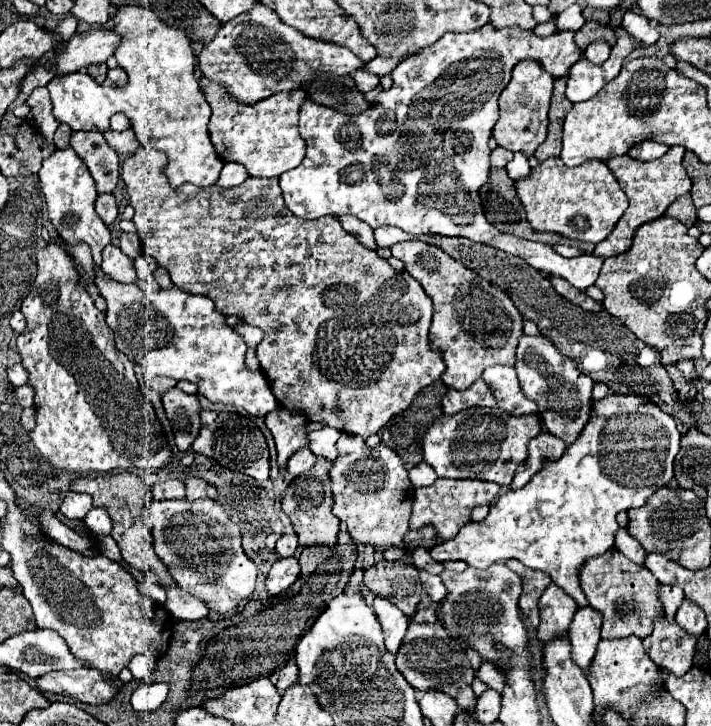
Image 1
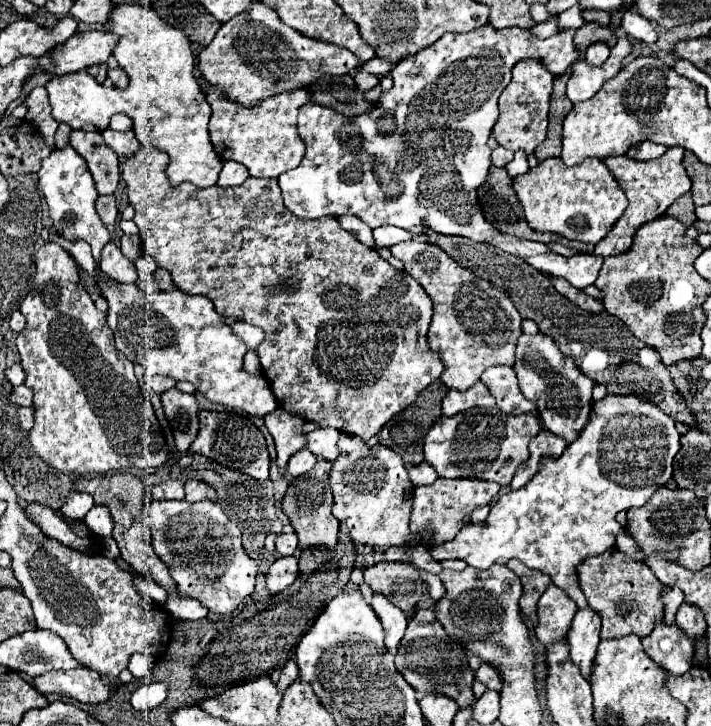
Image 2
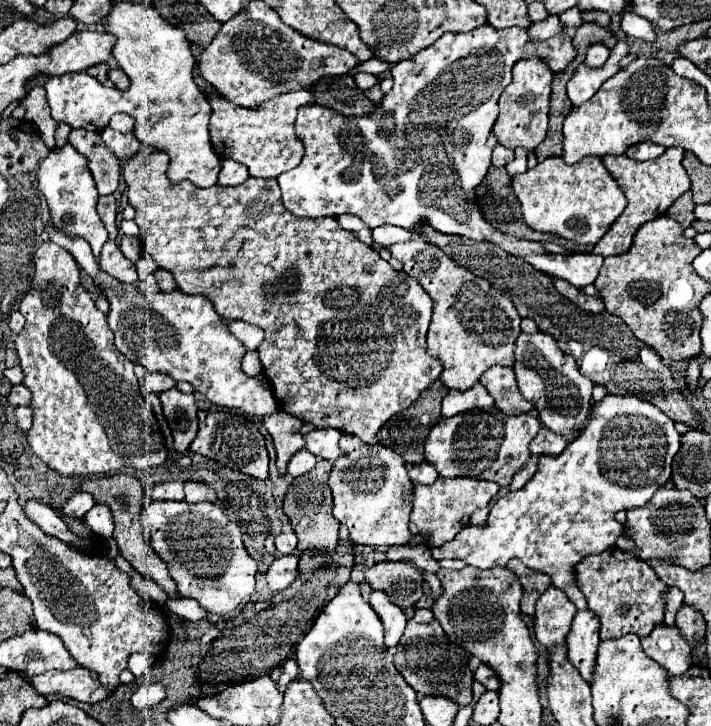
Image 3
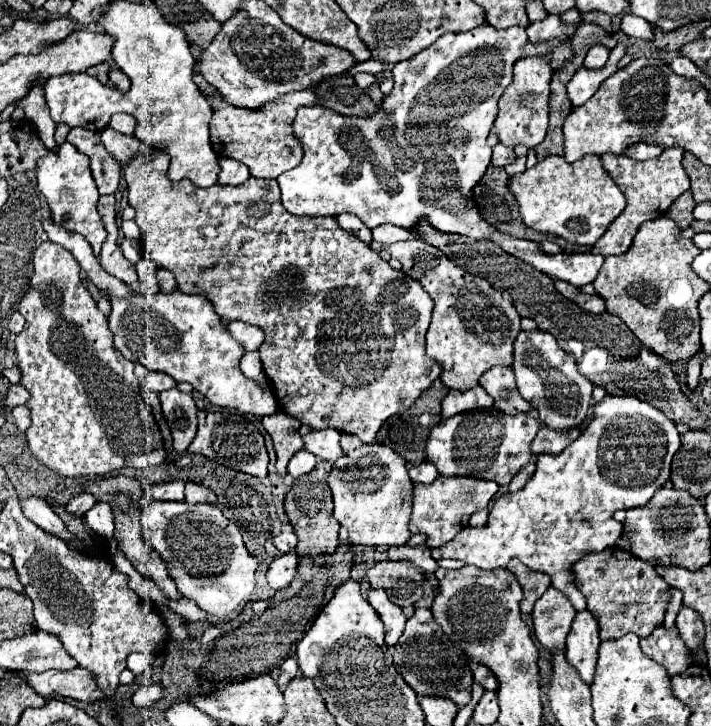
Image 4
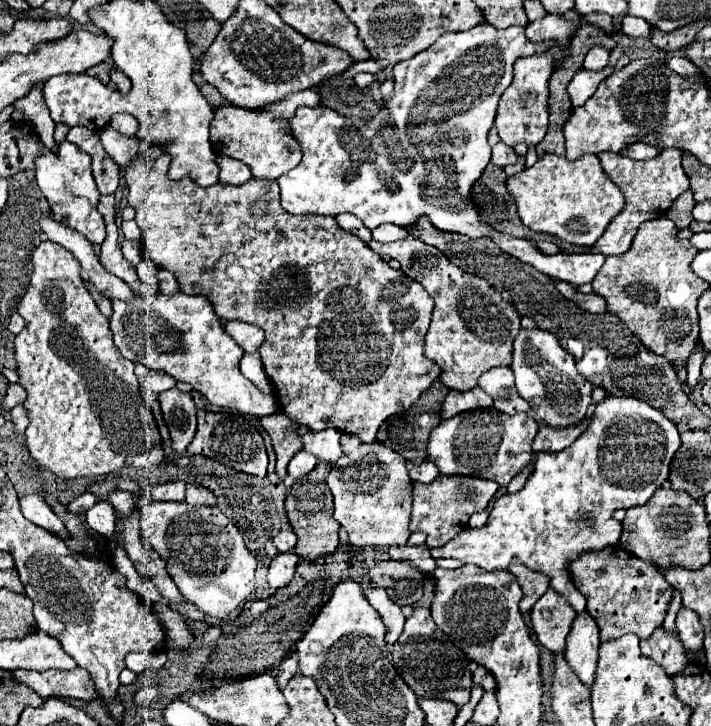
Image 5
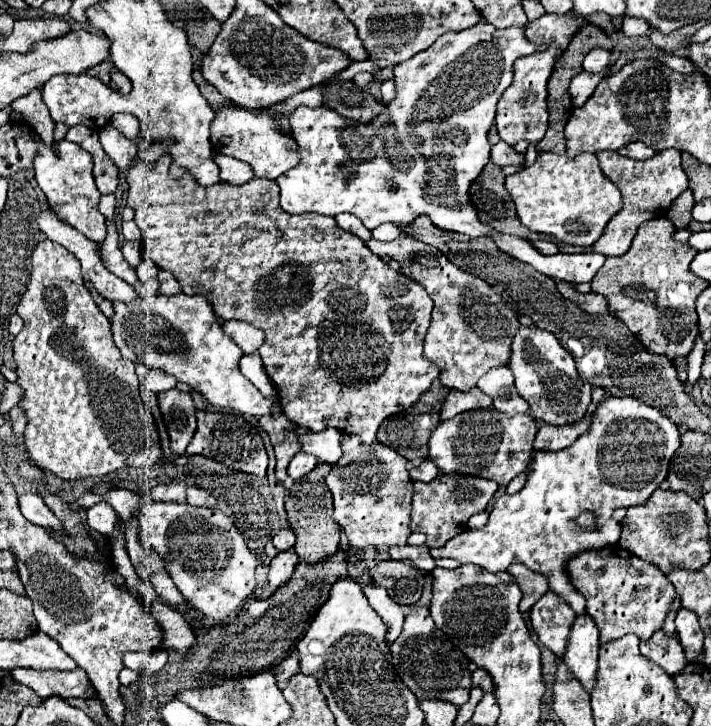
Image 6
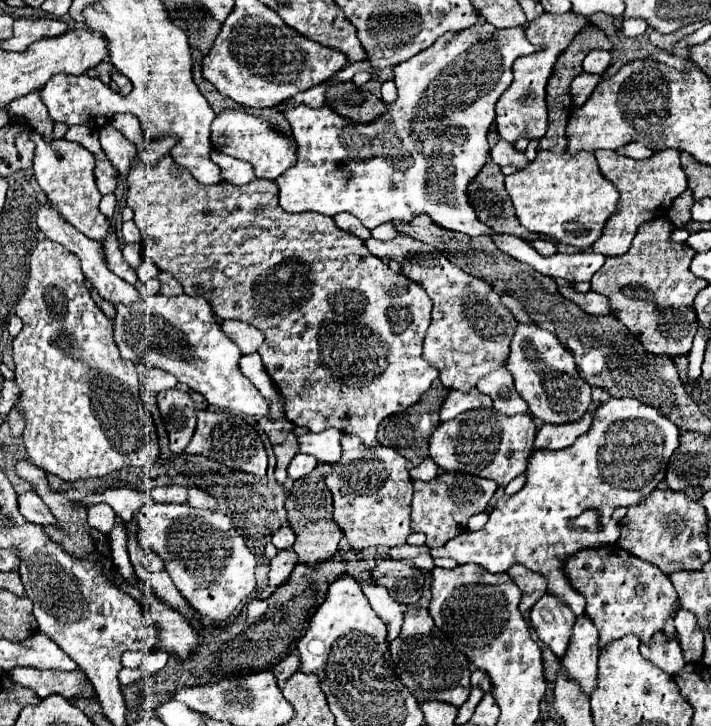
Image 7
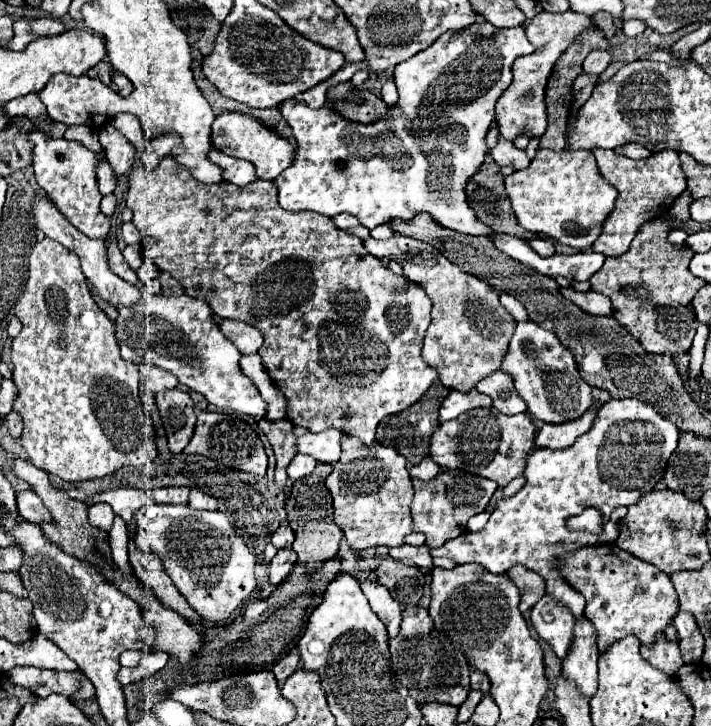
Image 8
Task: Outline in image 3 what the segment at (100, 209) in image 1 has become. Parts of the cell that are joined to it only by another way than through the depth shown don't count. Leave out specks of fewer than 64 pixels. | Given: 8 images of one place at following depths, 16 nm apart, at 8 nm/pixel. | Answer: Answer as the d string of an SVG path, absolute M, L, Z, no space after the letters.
M112 194L110 196L100 196L96 208L98 208L98 214L100 214L106 230L110 232L110 228L116 226L116 200L114 200L114 196Z

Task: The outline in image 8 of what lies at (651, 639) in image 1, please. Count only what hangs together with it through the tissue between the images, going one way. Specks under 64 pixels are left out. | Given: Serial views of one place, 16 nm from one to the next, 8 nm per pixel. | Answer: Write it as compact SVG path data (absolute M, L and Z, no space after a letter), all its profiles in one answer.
M658 634L652 646L640 646L640 654L644 654L648 662L652 662L656 668L660 668L670 676L674 676L678 668L684 666L678 642L668 640L664 634Z

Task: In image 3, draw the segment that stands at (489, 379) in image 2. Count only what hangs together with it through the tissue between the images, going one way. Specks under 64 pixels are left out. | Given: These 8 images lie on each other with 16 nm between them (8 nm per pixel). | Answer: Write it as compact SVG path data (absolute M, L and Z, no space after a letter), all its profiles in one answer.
M492 366L488 368L480 382L488 388L492 398L496 400L496 406L506 412L506 414L524 414L534 410L534 404L524 400L520 396L518 384L516 384L516 374L508 366Z

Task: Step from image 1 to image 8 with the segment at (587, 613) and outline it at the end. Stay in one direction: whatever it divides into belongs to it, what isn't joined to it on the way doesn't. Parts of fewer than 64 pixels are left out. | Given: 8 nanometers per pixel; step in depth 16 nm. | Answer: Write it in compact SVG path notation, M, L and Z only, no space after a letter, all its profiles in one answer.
M580 616L574 626L574 638L572 646L562 660L564 676L568 682L576 684L580 692L584 692L588 698L598 688L598 646L596 646L596 628L586 616Z

